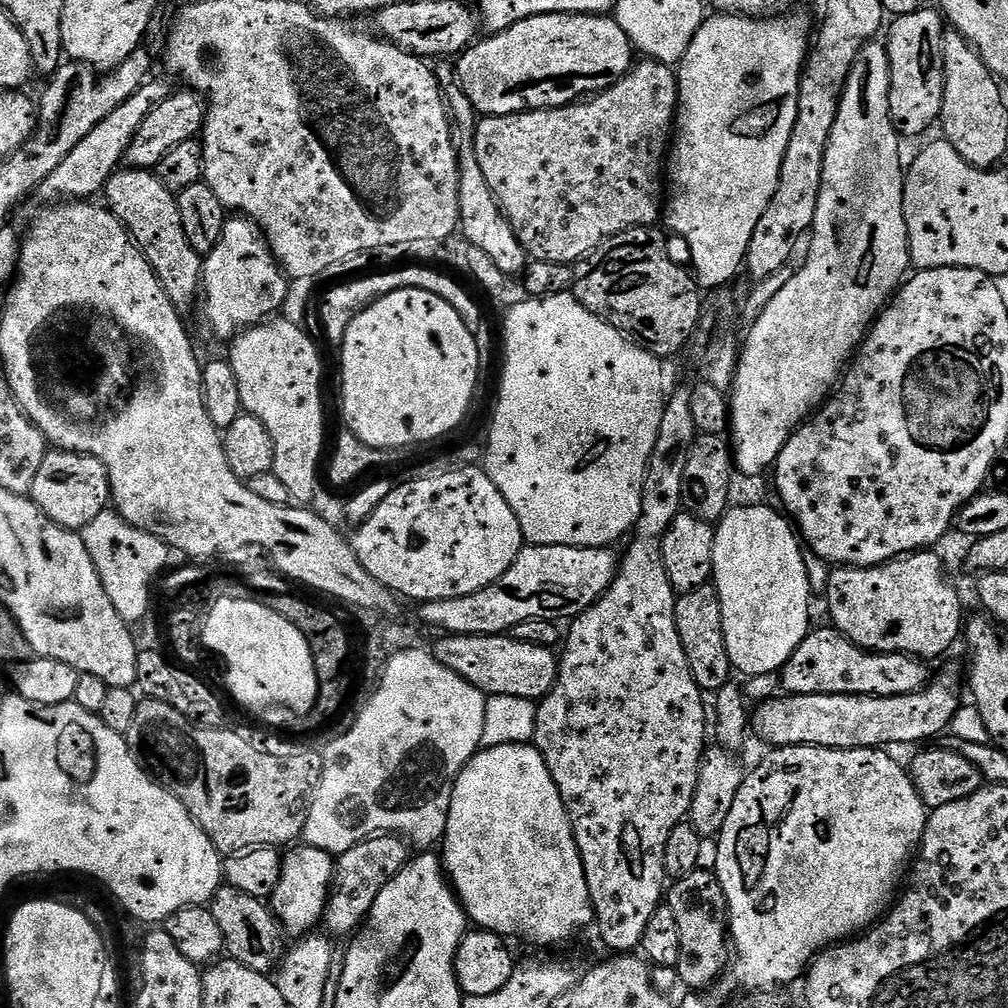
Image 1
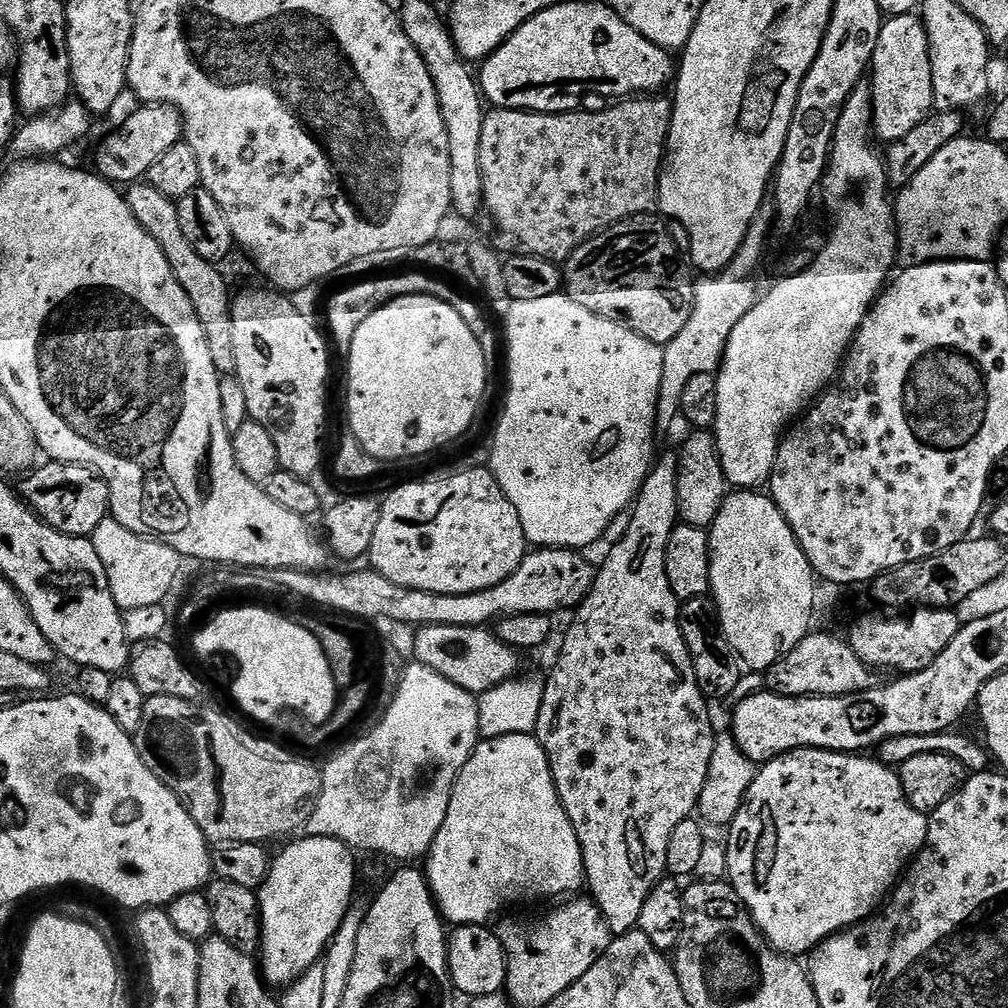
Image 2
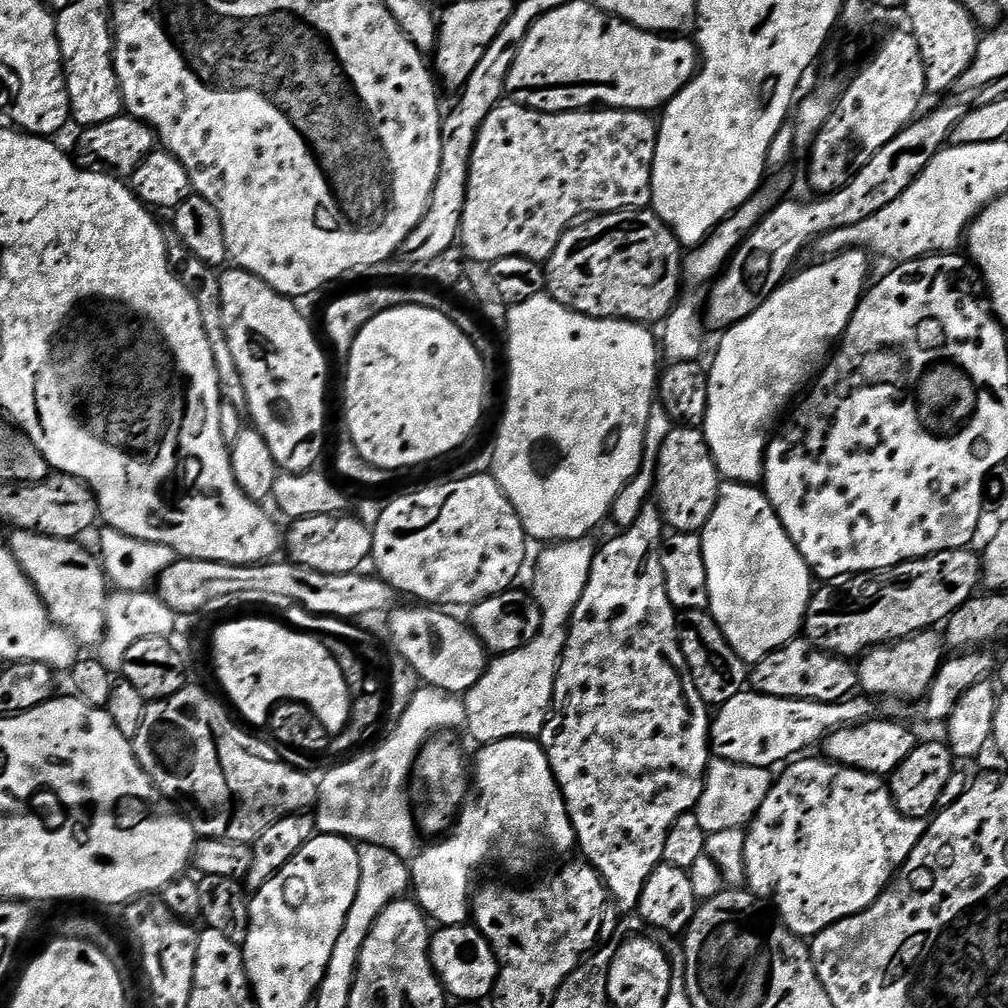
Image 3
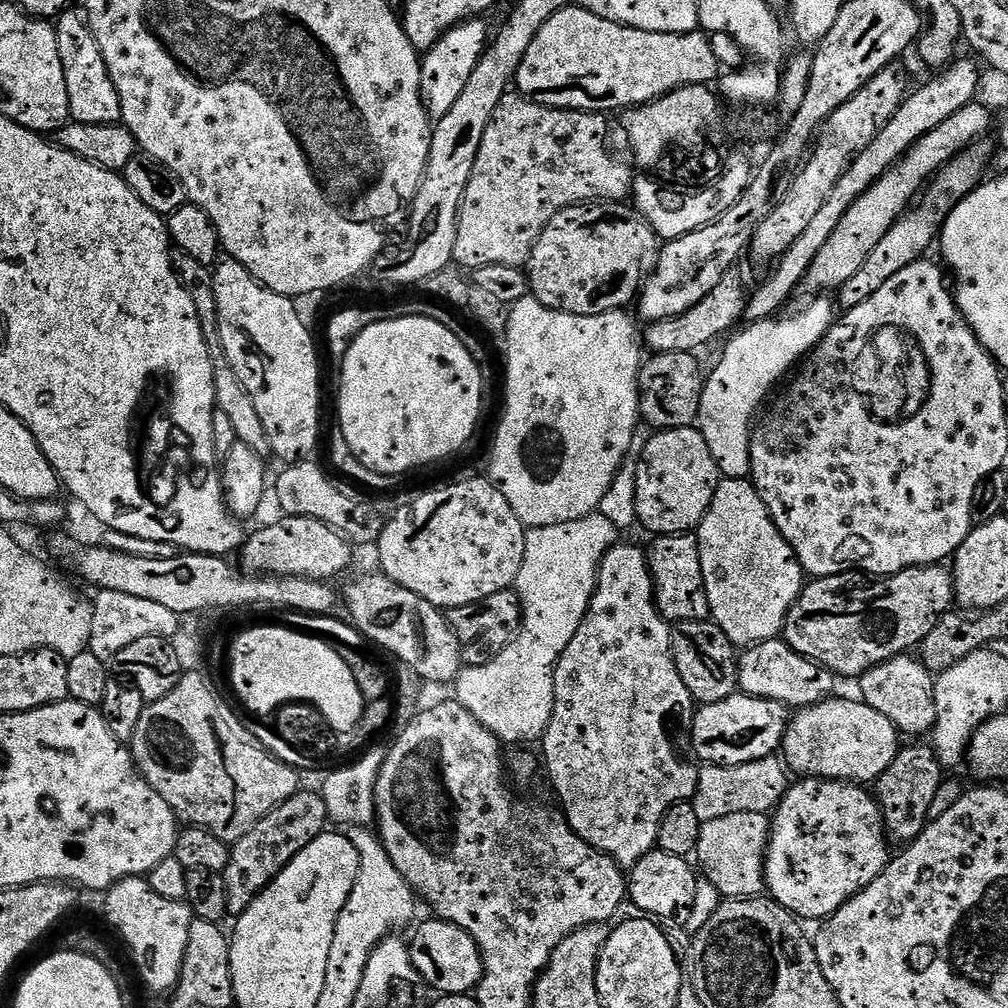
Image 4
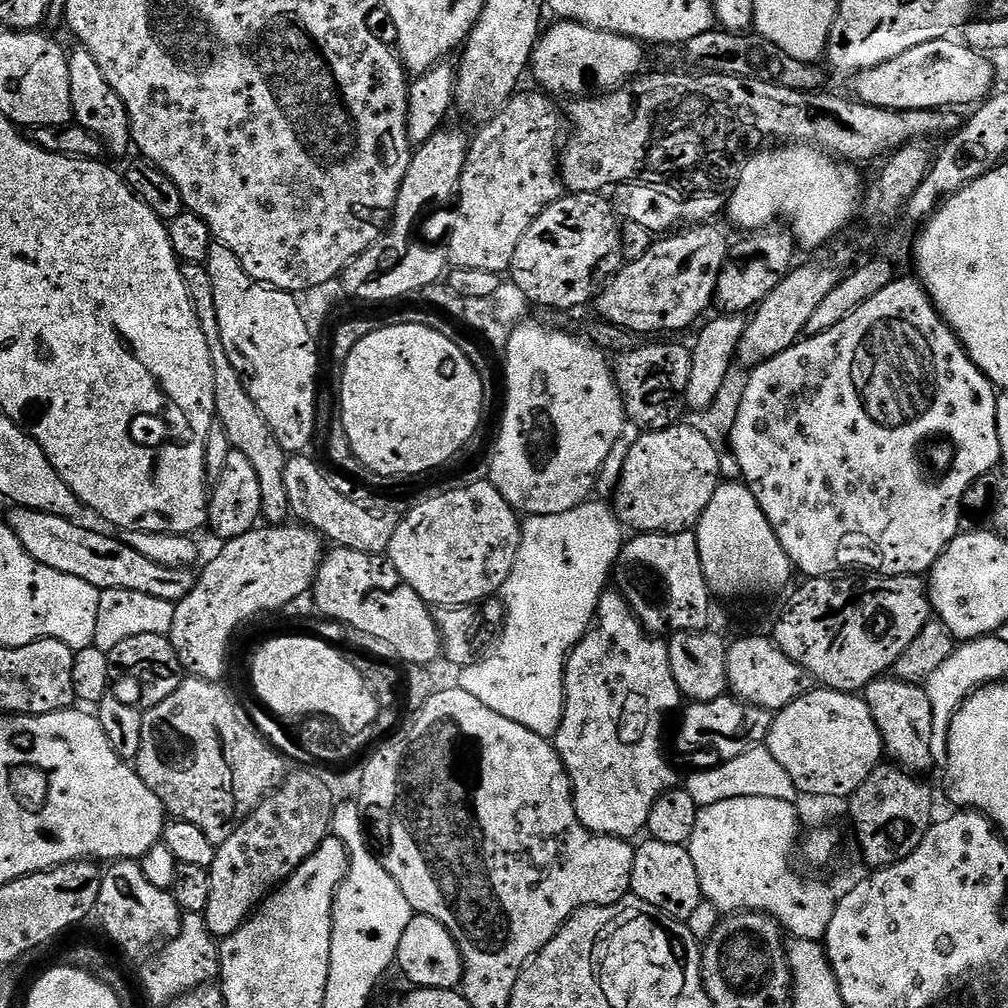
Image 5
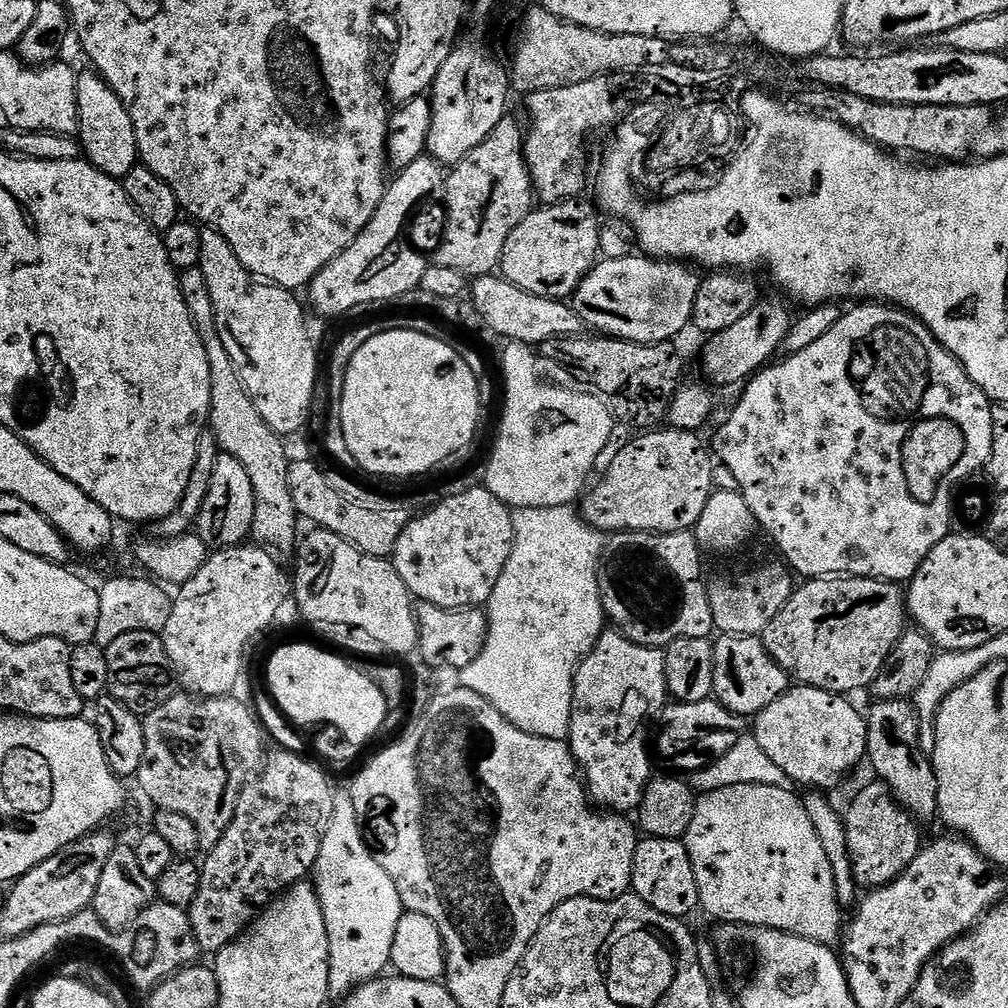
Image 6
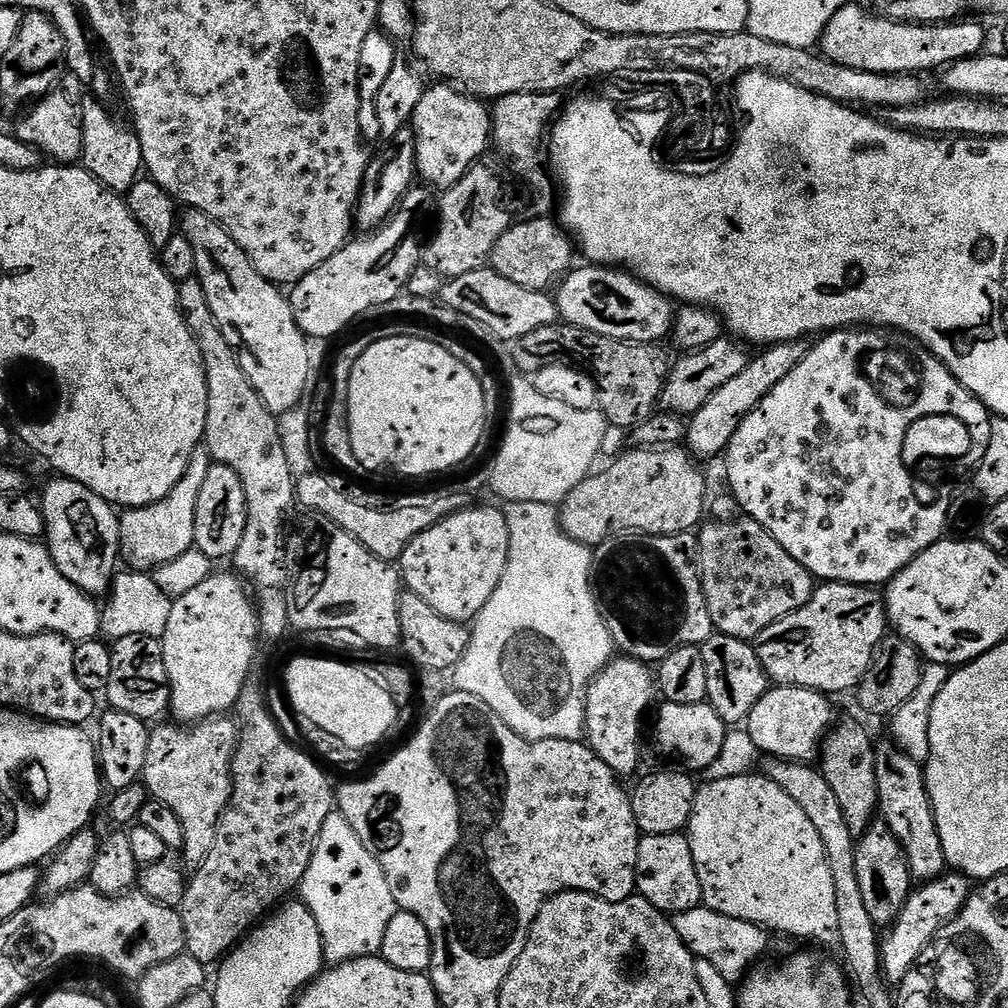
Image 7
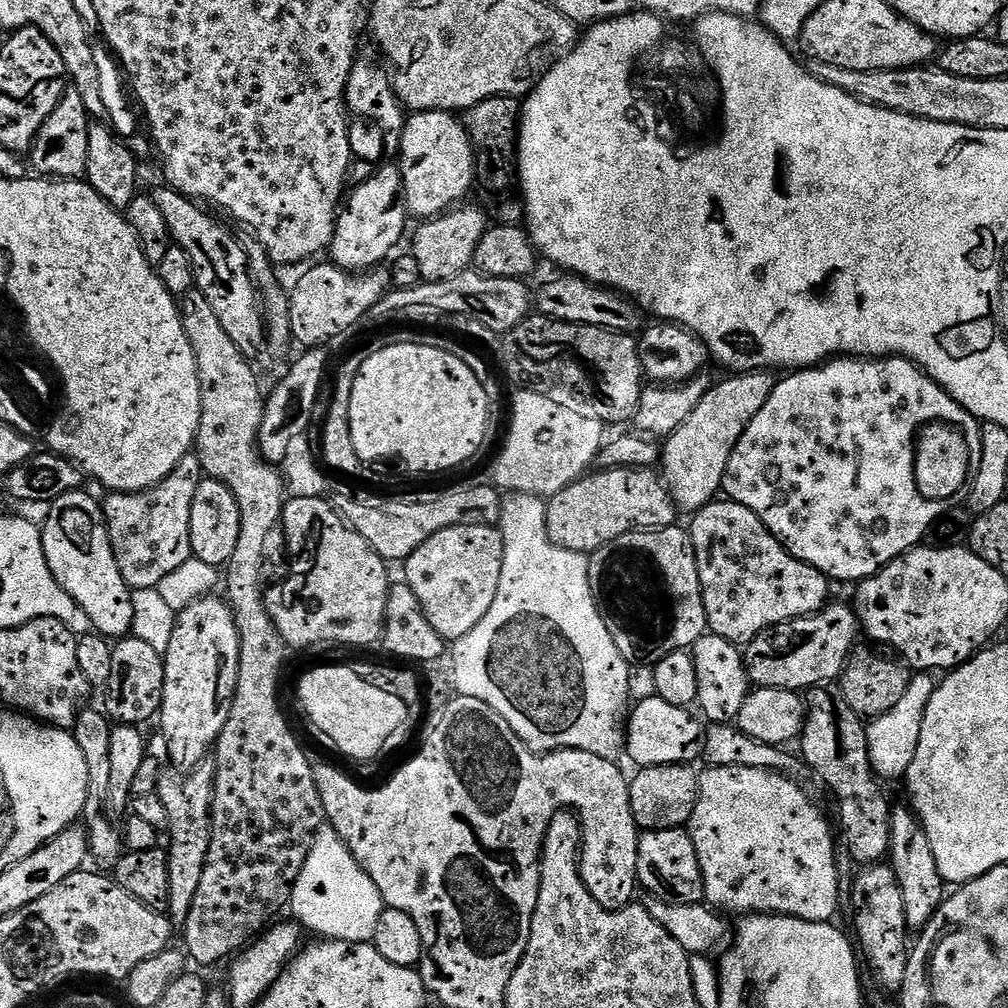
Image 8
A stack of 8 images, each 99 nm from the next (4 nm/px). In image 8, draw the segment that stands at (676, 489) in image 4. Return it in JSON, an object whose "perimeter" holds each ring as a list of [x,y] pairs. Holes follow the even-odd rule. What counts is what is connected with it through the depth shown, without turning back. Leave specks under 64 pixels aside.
{"perimeter":[[[605,468],[593,471],[551,496],[547,505],[546,530],[550,542],[554,542],[554,546],[562,546],[562,550],[585,554],[597,552],[602,546],[614,542],[614,538],[622,538],[622,534],[633,530],[673,527],[678,517],[678,509],[668,492],[668,485],[664,483],[661,473],[651,468]]]}

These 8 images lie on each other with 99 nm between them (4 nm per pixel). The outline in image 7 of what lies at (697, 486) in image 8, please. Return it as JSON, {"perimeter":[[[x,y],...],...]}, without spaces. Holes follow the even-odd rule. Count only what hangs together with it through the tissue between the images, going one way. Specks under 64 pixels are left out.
{"perimeter":[[[803,339],[774,344],[757,351],[760,353],[757,356],[755,353],[749,359],[746,370],[742,370],[742,374],[730,378],[730,382],[726,382],[726,386],[714,390],[714,394],[710,394],[706,406],[702,406],[697,412],[692,413],[687,421],[687,451],[696,458],[716,456],[719,452],[721,455],[727,449],[730,438],[734,438],[734,430],[738,430],[738,426],[742,426],[746,414],[753,412],[762,402],[762,398],[766,398],[766,394],[770,394],[770,390],[774,390],[774,386],[778,386],[778,382],[782,382],[782,378],[786,378],[786,374],[790,374],[790,370],[794,370],[794,366],[798,366],[798,362],[802,362],[802,358],[806,358],[809,347],[809,341]]]}

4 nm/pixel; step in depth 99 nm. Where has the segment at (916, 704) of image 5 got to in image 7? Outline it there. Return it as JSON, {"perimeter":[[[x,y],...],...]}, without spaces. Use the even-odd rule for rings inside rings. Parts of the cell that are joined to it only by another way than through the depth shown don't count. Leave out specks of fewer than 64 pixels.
{"perimeter":[[[891,739],[875,745],[876,749],[876,781],[878,782],[879,819],[898,838],[902,850],[906,854],[906,862],[910,866],[913,881],[927,882],[945,875],[944,851],[942,838],[938,834],[938,826],[934,818],[934,810],[930,802],[928,787],[924,781],[924,769],[914,762],[910,754],[906,754]]]}

